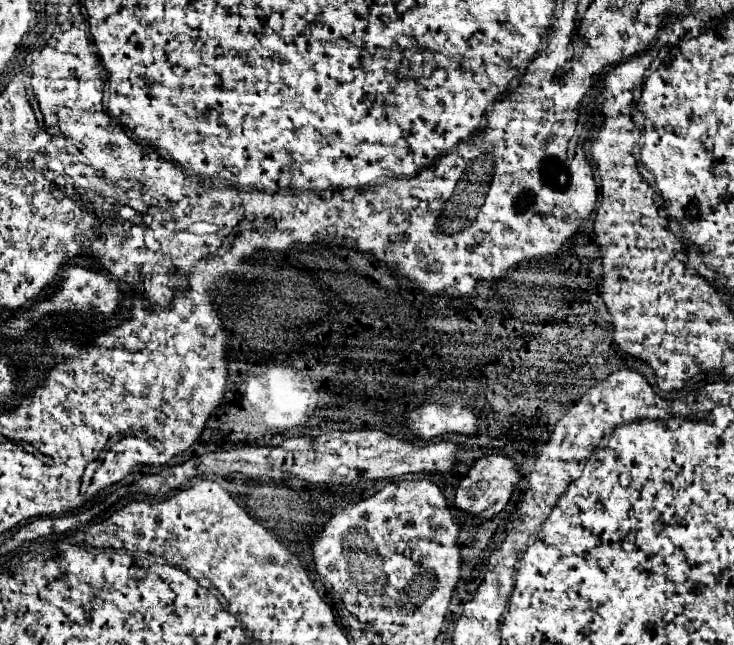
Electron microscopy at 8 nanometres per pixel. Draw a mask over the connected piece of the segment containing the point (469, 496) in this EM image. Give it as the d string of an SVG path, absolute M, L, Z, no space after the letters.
M496 454L496 456L484 456L480 460L474 462L474 466L470 468L470 472L462 478L458 490L456 490L456 508L470 512L474 516L478 516L478 522L484 522L486 518L492 518L494 514L498 514L510 500L512 492L514 492L514 484L520 480L520 472L518 472L518 464L514 462L514 458L506 456L506 454Z

